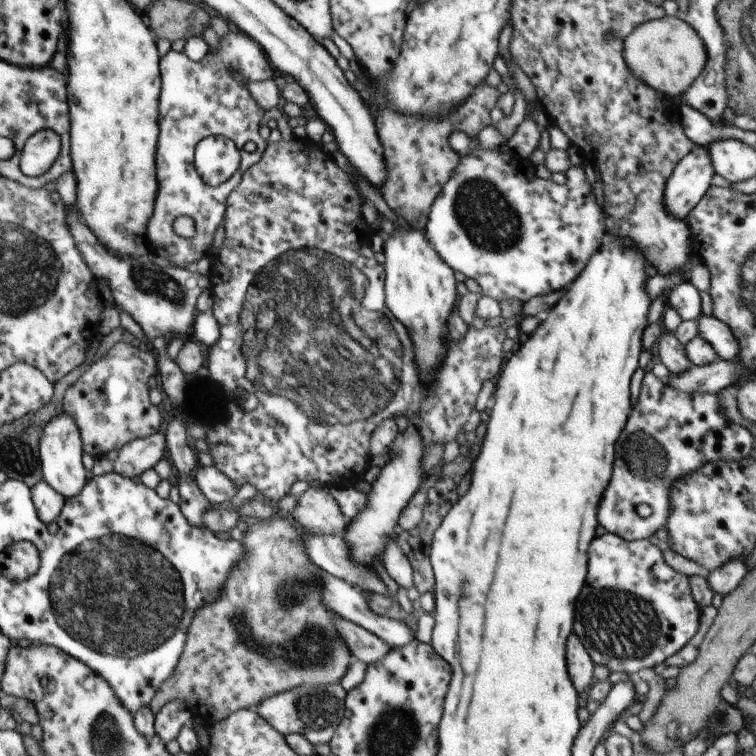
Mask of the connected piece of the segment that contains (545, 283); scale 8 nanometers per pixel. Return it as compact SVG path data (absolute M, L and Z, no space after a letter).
M478 146L475 149L469 150L469 153L460 158L460 163L456 166L456 170L450 176L450 180L444 184L442 190L432 203L428 222L426 223L425 235L426 240L430 242L430 246L436 249L438 256L444 260L450 268L455 272L462 272L466 278L476 280L482 288L483 294L502 302L505 300L519 300L528 302L531 298L541 297L560 288L566 288L574 276L586 266L590 252L594 252L600 244L600 238L604 236L604 211L602 207L596 202L596 196L592 191L592 184L588 182L586 174L584 173L583 164L571 166L568 168L566 174L566 182L558 184L552 179L542 179L535 173L535 165L530 162L529 158L521 158L518 154L510 153L507 149L494 148L494 150L486 150Z

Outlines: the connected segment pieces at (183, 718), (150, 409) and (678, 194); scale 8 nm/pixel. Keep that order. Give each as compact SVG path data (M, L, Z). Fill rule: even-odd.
M180 700L167 702L155 716L155 731L164 742L176 740L180 729L191 721L192 712Z
M120 341L66 390L62 410L72 416L76 424L80 424L84 452L97 459L106 456L109 451L124 448L133 440L158 432L162 416L158 406L153 405L148 396L148 380L156 374L158 364L152 354Z
M695 145L694 150L676 164L665 184L666 210L685 221L713 185L714 174L708 147Z

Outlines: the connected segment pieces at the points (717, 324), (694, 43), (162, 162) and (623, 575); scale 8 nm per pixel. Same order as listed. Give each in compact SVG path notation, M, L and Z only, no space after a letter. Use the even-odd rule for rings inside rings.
M702 314L697 320L698 336L701 336L714 348L720 359L734 360L738 356L738 342L732 330L717 318Z
M664 15L658 20L649 20L648 22L639 24L623 41L623 55L630 72L642 80L644 84L648 84L650 88L660 91L665 96L676 98L682 97L684 92L690 88L692 82L698 79L702 70L706 68L708 62L708 54L706 54L706 46L700 40L700 35L696 34L696 30L686 24L680 18Z
M234 27L230 28L224 38L220 38L218 48L211 56L194 62L184 51L171 49L159 58L159 68L162 136L156 151L158 194L154 202L154 214L146 226L146 239L153 253L174 265L187 264L188 268L193 269L195 262L209 256L214 234L224 221L230 193L240 184L244 172L254 166L266 150L268 142L258 132L266 110L256 104L246 82L268 78L272 68L260 44ZM232 72L238 72L242 80L238 82ZM210 135L230 138L240 150L241 156L240 168L234 176L216 188L208 186L194 166L196 145ZM248 142L256 144L254 152L244 150L244 145ZM180 216L188 216L194 220L194 237L179 237L173 231L172 224Z
M608 533L592 540L588 548L588 576L576 600L574 634L580 638L595 664L602 664L611 672L624 672L636 677L642 668L653 668L665 662L696 634L701 608L692 597L689 576L668 566L662 553L648 539L629 541Z

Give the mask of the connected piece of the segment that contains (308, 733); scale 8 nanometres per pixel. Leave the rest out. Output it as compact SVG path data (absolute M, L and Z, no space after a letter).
M340 683L320 684L318 686L304 684L264 698L256 707L256 711L285 737L288 734L302 734L313 746L328 744L334 736L336 728L344 720L346 695L347 692L340 686Z

